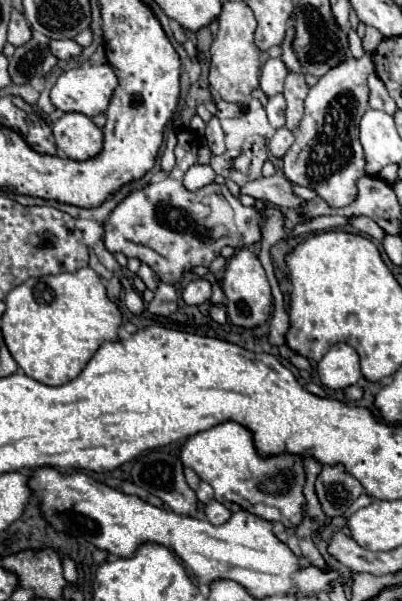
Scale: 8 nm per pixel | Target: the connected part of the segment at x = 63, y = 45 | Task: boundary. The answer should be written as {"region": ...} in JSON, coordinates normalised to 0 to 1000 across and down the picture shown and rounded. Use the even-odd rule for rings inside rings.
{"region":[[[132,67],[127,70],[127,87],[147,100],[172,100],[172,97],[197,93],[206,87],[206,80],[187,67]]]}

